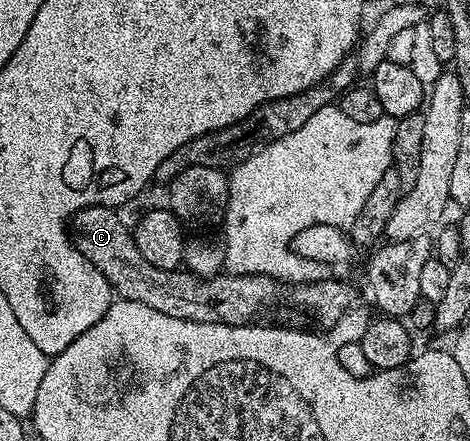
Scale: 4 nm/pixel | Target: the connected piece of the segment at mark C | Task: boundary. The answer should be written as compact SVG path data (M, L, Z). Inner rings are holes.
M90 205L75 214L69 222L69 236L77 251L89 259L101 275L111 284L112 290L124 301L145 303L145 307L153 307L153 311L161 311L161 315L173 315L173 319L185 319L197 323L221 323L222 325L245 325L256 320L258 313L263 313L279 297L280 282L271 277L261 275L220 275L217 277L197 277L190 271L178 269L162 269L153 267L141 251L137 251L135 234L118 217L116 210L110 205Z

